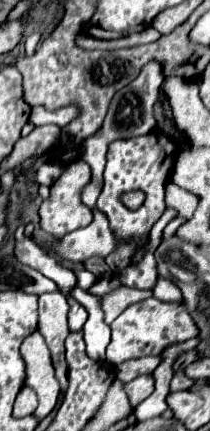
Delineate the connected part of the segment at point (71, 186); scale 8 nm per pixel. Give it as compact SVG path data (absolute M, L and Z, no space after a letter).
M81 159L67 165L67 169L63 171L63 175L51 185L51 195L49 199L45 199L41 203L41 209L39 209L39 215L41 215L41 229L51 233L53 237L63 237L75 229L81 229L85 225L89 225L93 221L93 211L89 207L85 207L79 199L79 193L81 189L89 183L91 179L91 169L89 165L85 165Z

